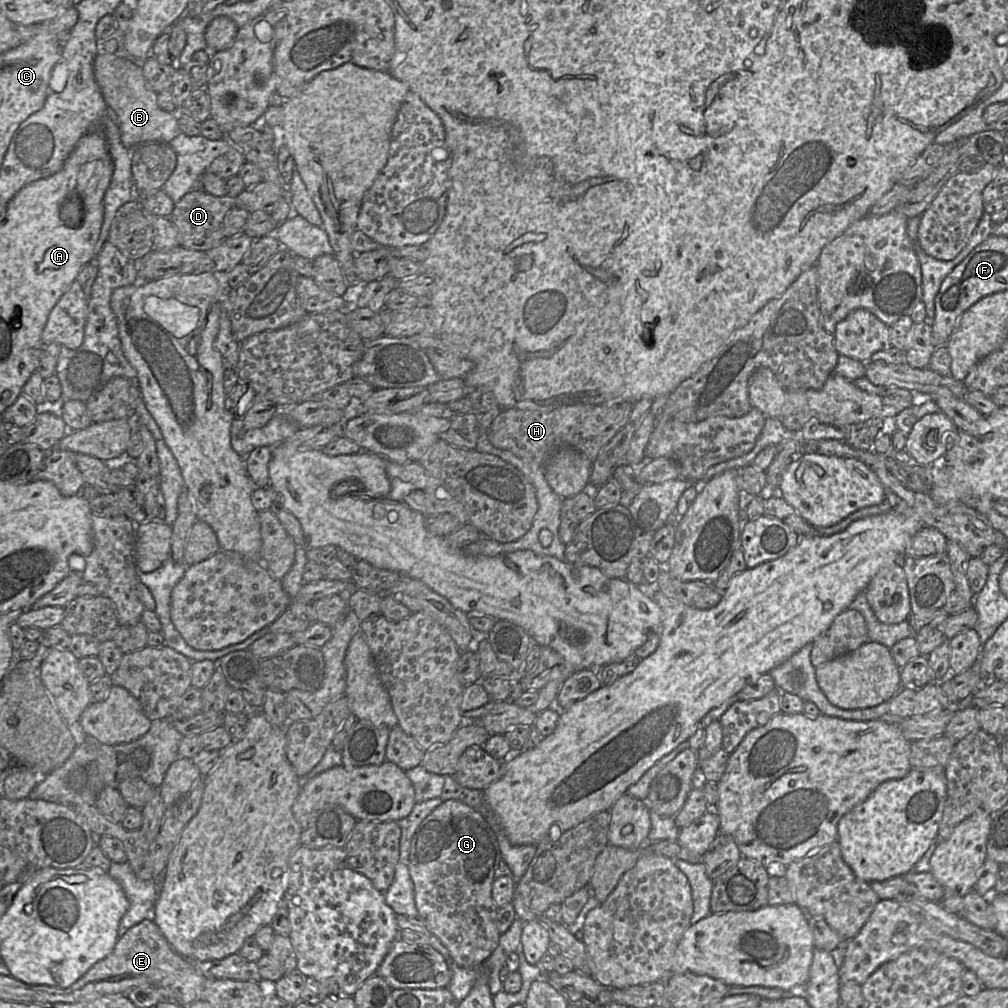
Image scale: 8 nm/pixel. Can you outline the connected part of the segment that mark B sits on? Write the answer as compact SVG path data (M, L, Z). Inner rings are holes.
M100 48L93 67L102 96L107 106L117 115L121 141L128 150L146 142L170 143L182 132L178 114L166 112L158 106L158 94L150 89L140 63L134 63L114 53L104 53Z

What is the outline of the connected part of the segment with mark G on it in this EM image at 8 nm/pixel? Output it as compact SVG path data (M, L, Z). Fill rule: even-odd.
M449 799L438 805L419 825L410 845L409 872L414 883L416 908L428 926L448 949L457 965L478 968L499 945L500 932L497 927L498 907L492 898L495 872L501 861L497 836L487 818L467 804Z

